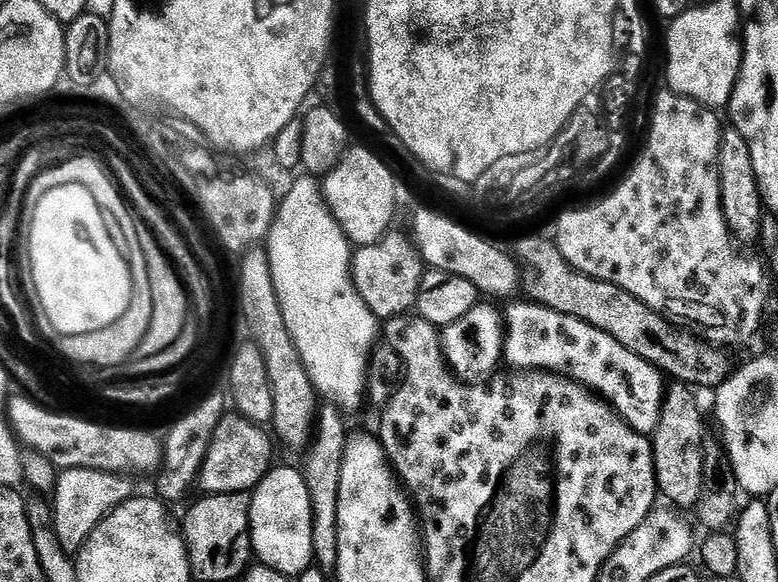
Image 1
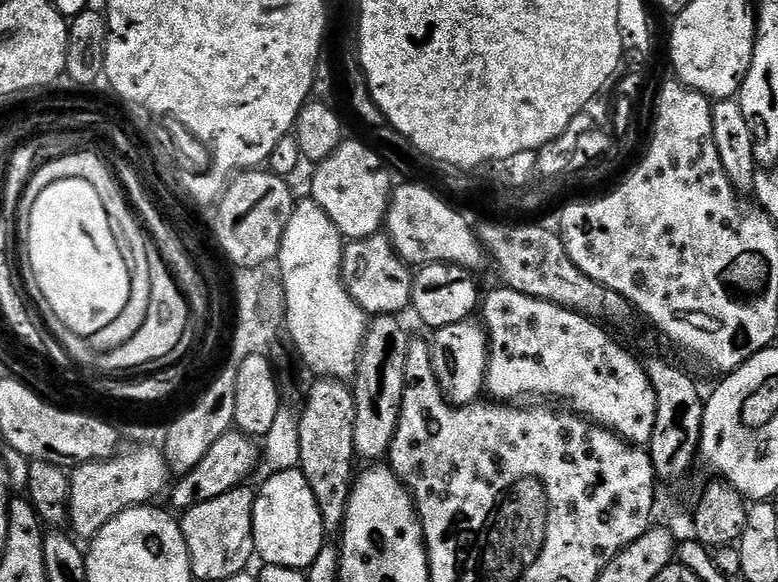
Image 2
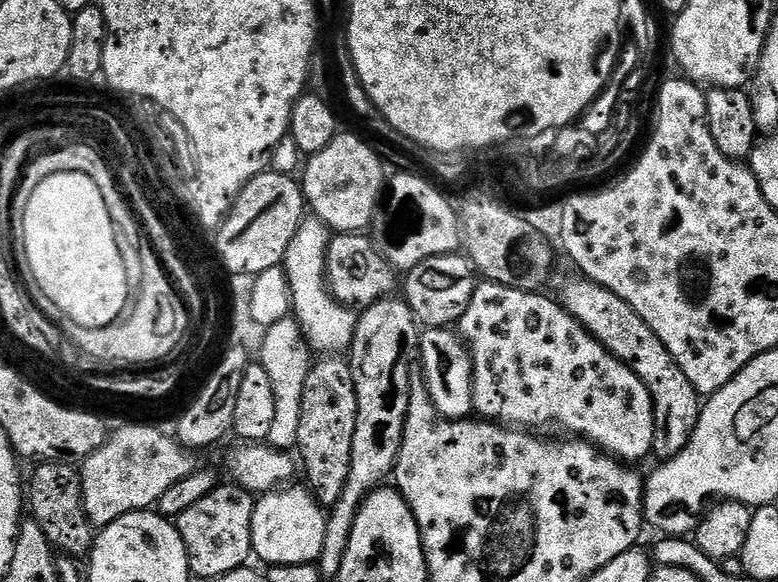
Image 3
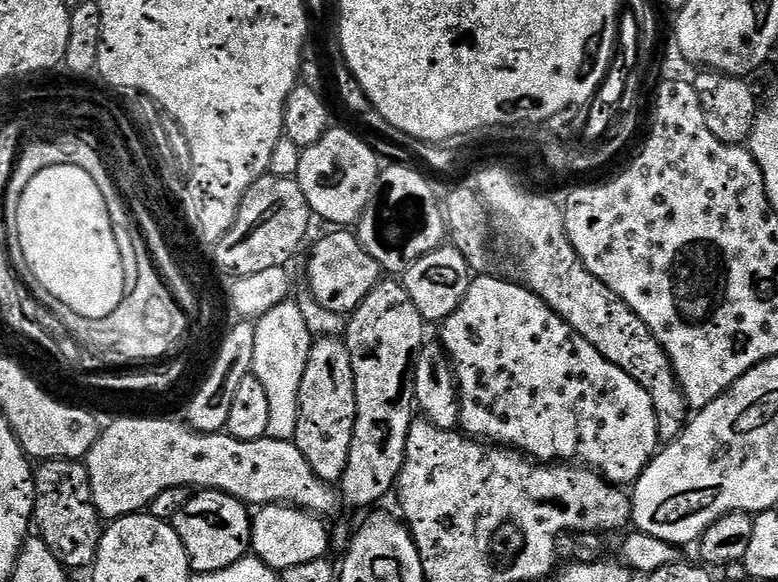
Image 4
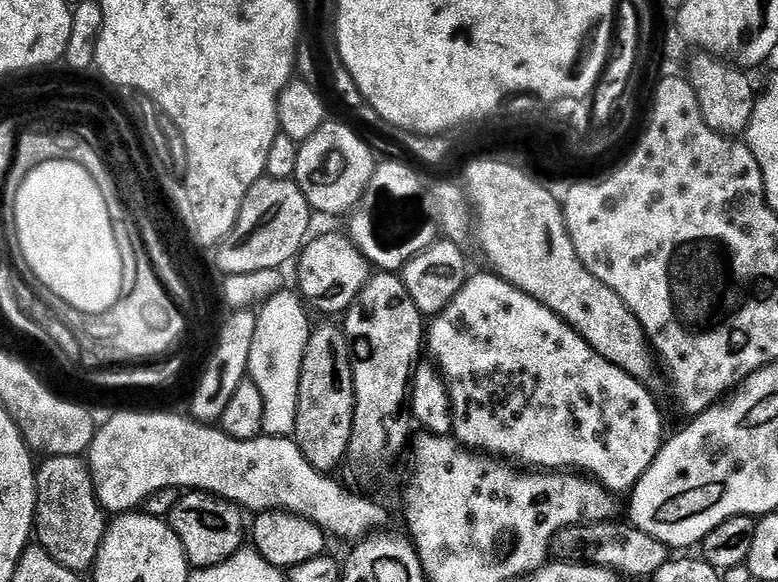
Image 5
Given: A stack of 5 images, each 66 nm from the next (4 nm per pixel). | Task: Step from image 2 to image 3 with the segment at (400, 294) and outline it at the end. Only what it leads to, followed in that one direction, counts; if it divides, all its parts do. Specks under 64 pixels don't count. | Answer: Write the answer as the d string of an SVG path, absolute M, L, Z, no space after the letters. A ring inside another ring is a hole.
M336 234L329 239L324 279L328 281L332 297L338 303L360 310L370 307L375 300L391 297L395 293L392 291L398 288L396 269L386 262L386 258L382 258L380 251L364 234Z

